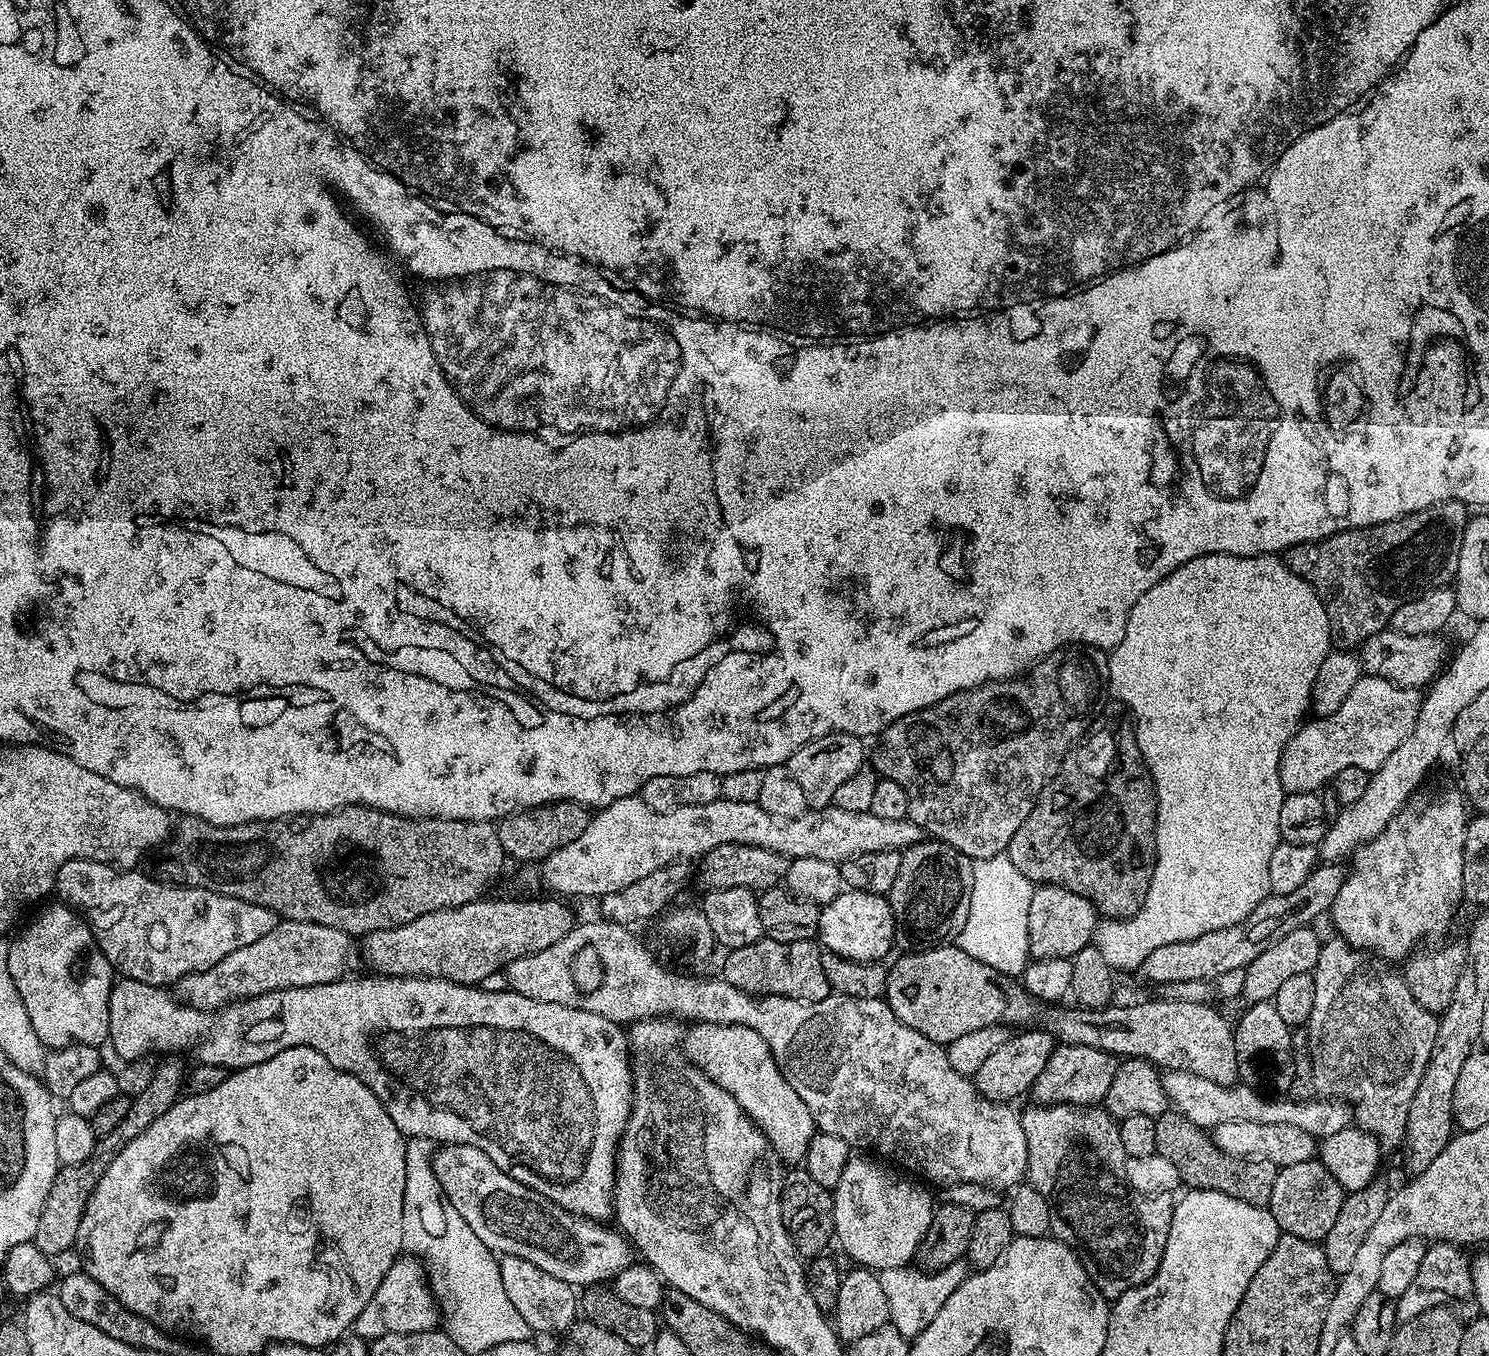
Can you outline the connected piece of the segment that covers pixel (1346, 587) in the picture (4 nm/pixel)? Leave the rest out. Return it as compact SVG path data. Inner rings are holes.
M1455 503L1435 504L1433 508L1423 508L1396 520L1365 528L1347 528L1345 532L1335 532L1333 536L1284 549L1282 559L1287 568L1318 594L1337 649L1359 649L1374 634L1385 631L1391 625L1394 610L1398 610L1402 598L1411 598L1430 588L1442 588L1455 581L1462 531L1461 525L1456 525L1456 511Z

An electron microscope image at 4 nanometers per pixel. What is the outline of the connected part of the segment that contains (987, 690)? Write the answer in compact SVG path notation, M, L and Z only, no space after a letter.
M1065 646L1039 660L1019 678L990 680L987 684L979 684L976 688L955 692L922 710L898 718L889 728L884 729L879 736L875 737L876 749L873 752L871 749L870 766L876 771L877 777L898 782L898 786L902 786L902 790L906 790L909 820L913 820L921 826L941 824L944 827L934 832L935 839L949 844L961 857L969 856L969 861L972 862L990 856L999 856L1007 849L1010 838L1014 838L1018 826L1022 826L1022 822L1026 822L1030 810L1034 810L1036 800L1042 794L1044 787L1060 773L1060 767L1068 757L1068 753L1087 737L1092 721L1097 719L1098 713L1105 707L1104 695L1107 697L1109 692L1108 652L1103 648Z

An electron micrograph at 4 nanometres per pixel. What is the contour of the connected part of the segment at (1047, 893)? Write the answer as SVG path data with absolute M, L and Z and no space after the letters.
M1039 885L1032 893L1027 914L1029 955L1037 960L1049 960L1050 957L1069 959L1093 943L1097 923L1096 907L1089 900L1064 887Z

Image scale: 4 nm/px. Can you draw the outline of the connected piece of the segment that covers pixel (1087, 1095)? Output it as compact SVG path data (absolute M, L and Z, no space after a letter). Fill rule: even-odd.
M1060 1044L1053 1047L1048 1061L1042 1066L1042 1072L1038 1074L1030 1089L1030 1096L1036 1104L1075 1104L1077 1106L1096 1106L1103 1101L1106 1090L1110 1088L1110 1082L1114 1082L1114 1074L1118 1067L1117 1057L1109 1052L1094 1050L1090 1046L1074 1046L1073 1044Z

